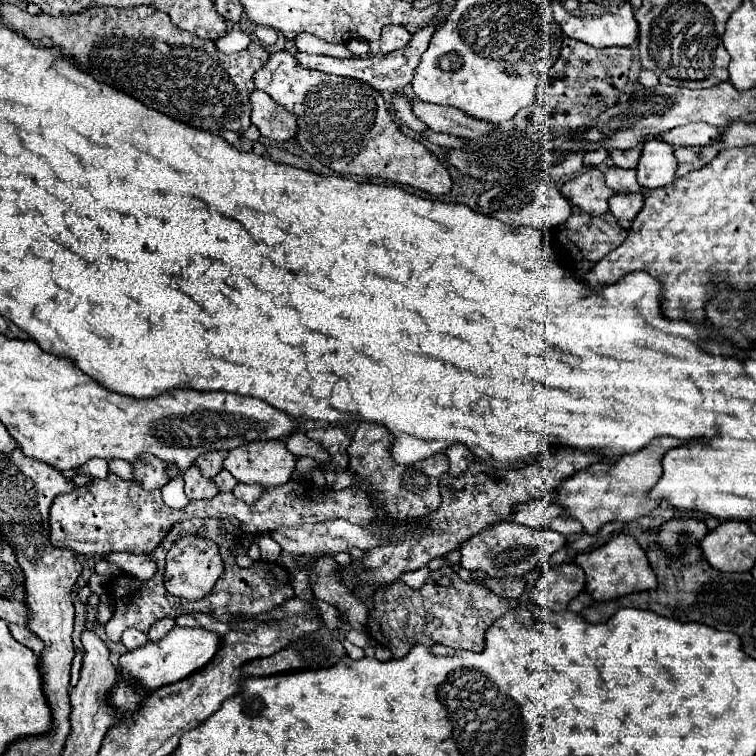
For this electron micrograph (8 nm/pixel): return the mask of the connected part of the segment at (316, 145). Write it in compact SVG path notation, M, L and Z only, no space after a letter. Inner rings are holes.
M279 51L269 57L265 67L253 75L257 89L271 95L275 103L285 107L297 119L295 141L313 155L325 167L343 173L343 175L361 175L361 177L381 177L401 185L411 185L431 195L443 195L451 191L451 175L447 167L419 141L405 135L401 127L393 121L393 115L385 107L381 93L377 93L367 83L357 83L355 79L345 79L337 75L327 75L321 71L309 71L295 65L295 57L289 51Z

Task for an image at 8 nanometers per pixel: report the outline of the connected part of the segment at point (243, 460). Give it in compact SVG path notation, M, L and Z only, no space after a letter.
M255 441L229 451L225 469L241 483L277 487L285 485L295 469L295 455L283 441Z

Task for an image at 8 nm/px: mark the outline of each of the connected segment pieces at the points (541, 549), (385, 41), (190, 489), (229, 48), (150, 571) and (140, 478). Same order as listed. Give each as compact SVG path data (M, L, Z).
M501 521L495 523L483 531L479 531L477 535L473 535L471 539L467 539L467 543L459 545L459 553L461 553L461 561L459 565L463 569L473 571L481 571L487 577L521 577L525 573L529 573L537 563L547 561L555 551L559 551L565 545L565 537L557 531L539 531L539 529L529 529L525 525L517 525L511 521Z
M385 25L381 35L381 53L393 53L409 43L411 33L403 25Z
M191 465L185 473L183 473L183 479L185 479L185 493L187 497L193 501L193 499L209 499L213 495L217 495L217 487L211 479L205 479L201 475L201 469L197 465Z
M233 29L227 35L223 35L221 39L217 39L215 41L215 47L221 53L233 53L233 51L245 49L249 43L251 43L251 39L249 39L247 33L243 33L241 29Z
M109 553L103 557L109 563L115 563L121 571L133 573L139 579L151 579L155 575L155 563L149 555L135 555L135 553Z
M141 455L141 459L133 463L133 477L137 485L145 487L145 491L161 489L169 481L165 473L165 463L161 463L161 459L153 455Z

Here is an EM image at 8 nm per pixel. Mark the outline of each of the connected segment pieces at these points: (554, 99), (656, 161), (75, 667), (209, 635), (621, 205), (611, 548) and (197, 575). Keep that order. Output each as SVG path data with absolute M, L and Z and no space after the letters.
M563 39L561 55L553 65L553 77L539 91L537 101L521 111L521 117L513 119L515 127L547 125L557 129L577 129L605 109L617 103L627 85L627 73L631 67L633 51L629 47L605 47L595 49L579 39Z
M649 139L643 147L643 155L637 165L637 181L643 189L653 191L673 183L677 171L677 161L673 157L673 147L661 139Z
M77 651L75 659L73 659L73 665L71 665L69 693L77 685L80 678L81 661L83 661L83 651Z
M175 625L169 635L165 635L161 641L149 641L145 647L139 647L135 651L127 651L119 657L119 669L123 677L131 677L133 681L141 683L141 687L153 691L163 685L177 683L191 673L205 667L215 653L221 647L221 635L203 627L179 627Z
M615 193L611 199L609 199L609 211L615 215L615 219L619 221L621 227L629 229L635 215L641 211L643 207L643 199L645 195L643 193L633 193L633 195L621 195L621 193Z
M621 531L615 533L611 537L611 541L607 541L599 549L577 555L575 563L585 571L585 575L587 575L585 591L595 601L609 601L609 599L615 599L615 597L623 597L627 593L647 591L647 589L657 587L657 577L653 575L653 569L649 567L645 551L635 541L635 537L631 537L627 533L621 533Z
M183 535L179 537L173 547L167 553L165 559L165 587L171 595L183 597L183 599L201 599L213 591L217 579L225 573L223 559L219 555L217 543L211 539L205 539L201 535Z

